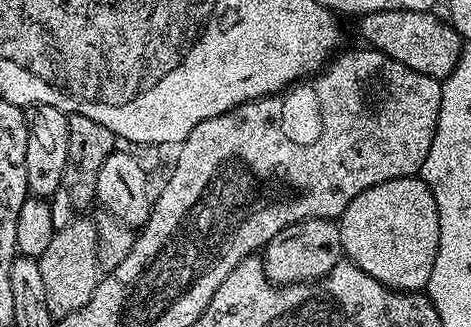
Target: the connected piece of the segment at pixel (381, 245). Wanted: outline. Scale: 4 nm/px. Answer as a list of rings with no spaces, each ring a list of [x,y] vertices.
[[[419,176],[392,178],[359,193],[337,220],[344,257],[384,286],[405,293],[428,287],[439,242],[434,194]]]

